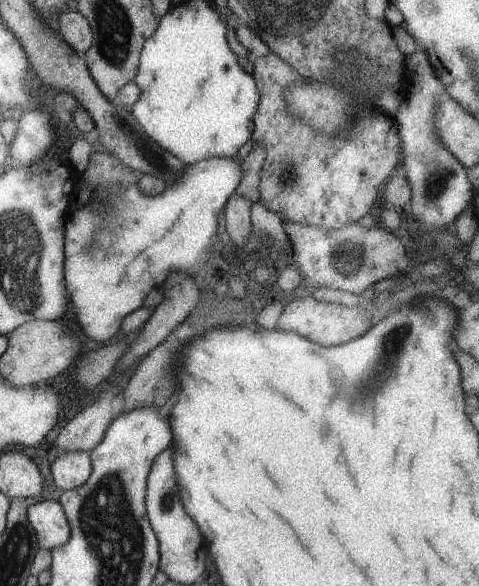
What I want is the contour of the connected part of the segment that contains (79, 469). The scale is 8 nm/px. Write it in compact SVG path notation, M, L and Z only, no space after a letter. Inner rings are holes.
M74 450L52 456L49 469L56 487L62 490L78 487L91 472L89 452Z

